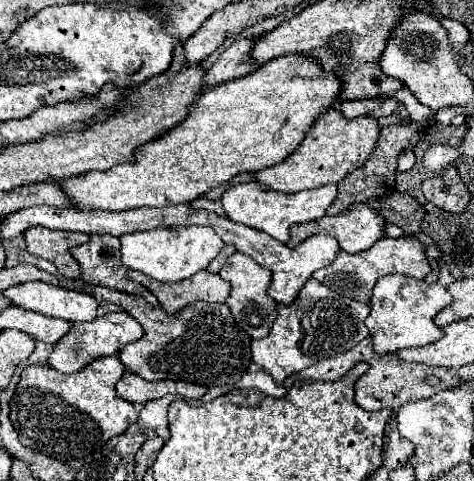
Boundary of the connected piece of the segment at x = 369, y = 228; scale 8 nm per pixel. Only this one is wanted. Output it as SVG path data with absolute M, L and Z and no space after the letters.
M356 202L352 204L346 212L340 212L336 216L324 216L320 220L312 220L312 222L302 222L302 224L294 224L290 228L290 234L292 238L288 240L288 246L296 248L302 240L314 236L314 234L328 234L328 236L334 236L340 244L340 248L344 252L350 252L350 254L356 254L356 252L364 252L368 250L376 240L380 240L384 234L384 226L386 226L386 220L376 212L372 210L368 204L364 202Z

